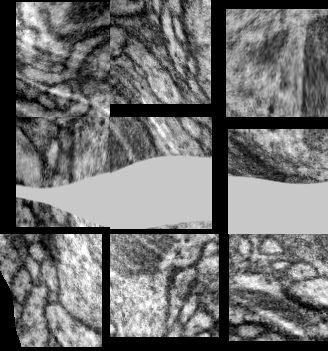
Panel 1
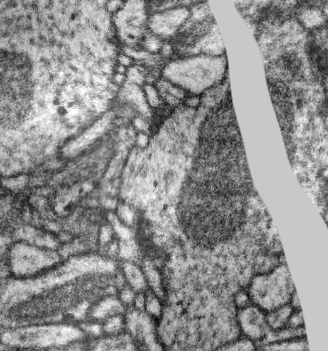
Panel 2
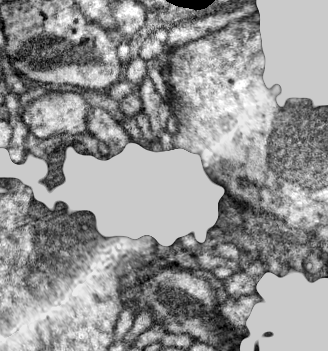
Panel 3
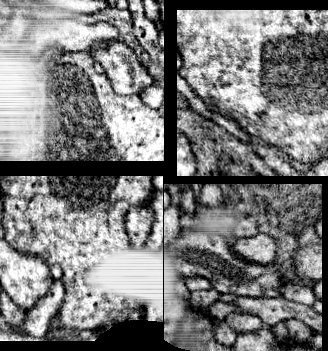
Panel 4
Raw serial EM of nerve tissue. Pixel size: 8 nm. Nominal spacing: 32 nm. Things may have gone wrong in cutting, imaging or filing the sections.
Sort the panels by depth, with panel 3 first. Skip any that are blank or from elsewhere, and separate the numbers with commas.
3, 1, 4, 2

